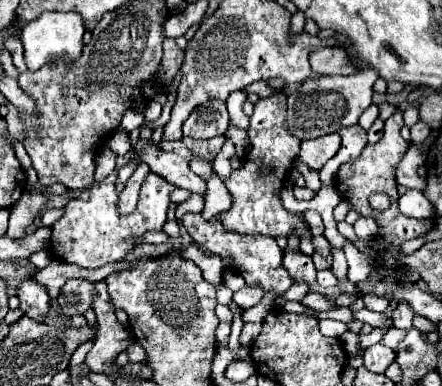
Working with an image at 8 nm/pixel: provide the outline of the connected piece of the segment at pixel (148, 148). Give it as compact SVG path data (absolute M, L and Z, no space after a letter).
M139 138L137 142L131 142L131 148L135 154L141 156L141 162L145 162L159 176L165 176L177 188L187 188L189 192L197 192L197 194L205 196L205 190L207 190L205 180L201 180L197 174L193 174L189 164L181 156L159 150L155 144L145 142L143 138Z

